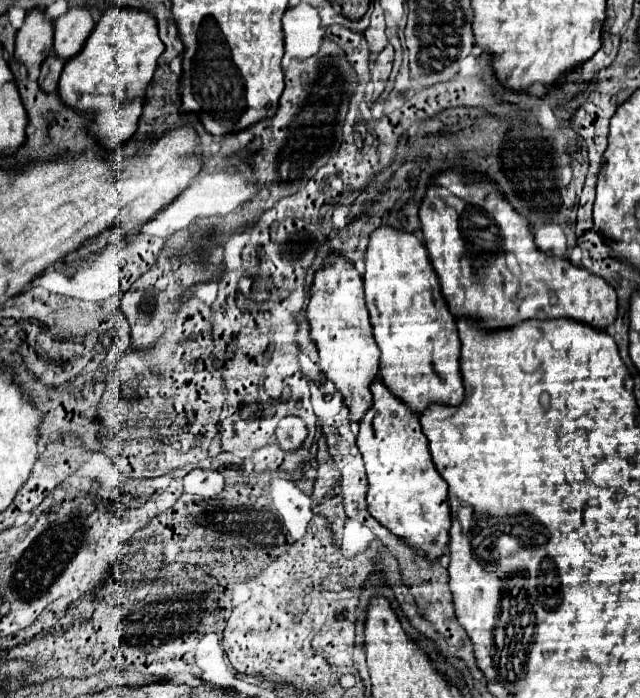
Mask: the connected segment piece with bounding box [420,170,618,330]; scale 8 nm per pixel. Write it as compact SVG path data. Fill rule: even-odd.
M448 170L438 176L438 184L448 188L452 196L456 196L464 208L452 208L448 206L440 196L436 198L434 192L428 192L422 206L420 206L420 222L422 222L422 232L426 238L426 250L430 256L430 262L438 274L440 280L440 290L442 296L448 300L448 308L452 316L474 316L474 320L482 320L486 328L512 328L514 324L520 324L522 320L530 318L570 318L576 322L586 322L592 328L606 330L618 314L618 302L616 302L616 292L602 280L600 276L590 274L584 268L574 266L566 258L558 258L552 254L544 254L534 246L534 238L530 234L528 220L522 218L510 204L508 200L498 192L492 180L486 178L464 178L464 172L460 170ZM504 252L512 252L522 268L522 278L518 280L506 266ZM550 296L558 298L556 306L550 306Z

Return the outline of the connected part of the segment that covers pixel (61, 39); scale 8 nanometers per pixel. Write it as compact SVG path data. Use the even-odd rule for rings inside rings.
M68 8L68 12L54 24L54 52L62 56L62 62L68 60L70 56L76 56L82 50L82 44L88 40L92 28L94 28L94 22L86 8Z

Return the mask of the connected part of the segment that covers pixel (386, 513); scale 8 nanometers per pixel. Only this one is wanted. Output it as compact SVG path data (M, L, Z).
M382 382L372 384L372 394L374 404L362 418L358 434L358 448L368 474L368 512L394 536L426 556L426 560L436 562L442 558L450 540L448 484L432 464L418 416L392 396Z

